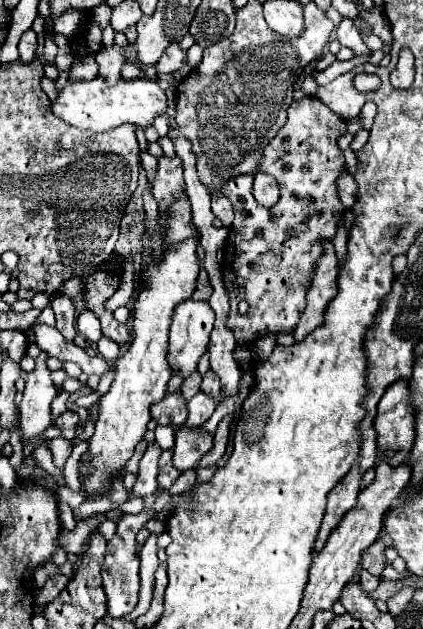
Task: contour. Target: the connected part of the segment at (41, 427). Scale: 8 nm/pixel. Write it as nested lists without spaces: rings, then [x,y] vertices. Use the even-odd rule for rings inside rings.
[[[40,353],[36,357],[34,371],[26,377],[24,399],[20,403],[20,427],[24,431],[24,439],[36,437],[44,433],[50,425],[50,403],[56,397],[56,387],[50,379],[50,369],[46,365],[48,353]]]

